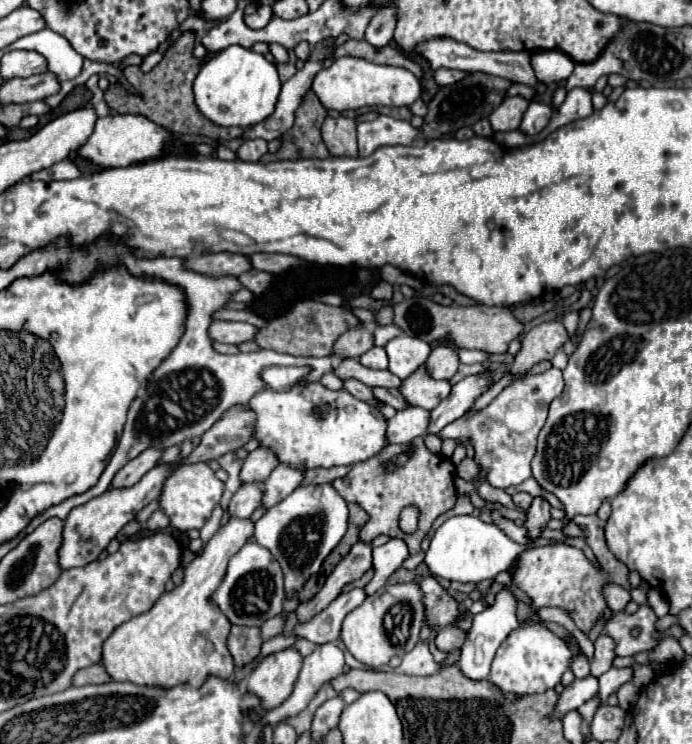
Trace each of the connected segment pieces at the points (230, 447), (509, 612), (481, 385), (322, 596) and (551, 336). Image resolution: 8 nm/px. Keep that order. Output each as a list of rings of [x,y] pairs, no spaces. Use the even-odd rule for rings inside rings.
[[[235,406],[209,432],[205,432],[201,444],[189,458],[185,458],[185,462],[205,462],[223,452],[235,452],[251,440],[251,424],[253,412],[245,410],[245,406]]]
[[[503,590],[497,596],[497,602],[491,608],[485,608],[481,614],[477,614],[471,622],[471,628],[467,632],[467,640],[461,646],[461,660],[459,660],[459,668],[461,672],[471,678],[471,680],[485,680],[491,668],[491,660],[497,652],[497,648],[501,646],[501,642],[519,626],[517,618],[515,618],[515,598],[509,590]]]
[[[491,374],[467,376],[465,380],[457,382],[451,388],[451,394],[445,400],[441,400],[435,410],[431,410],[431,424],[427,426],[427,434],[439,436],[439,432],[447,424],[451,424],[451,420],[463,416],[473,406],[473,402],[485,392],[489,382],[491,382]]]
[[[357,542],[349,554],[337,564],[337,568],[329,574],[325,586],[309,600],[301,602],[297,608],[297,620],[305,624],[315,614],[319,614],[323,608],[327,608],[347,584],[361,578],[371,568],[371,544],[369,542]]]
[[[545,322],[527,332],[527,336],[521,342],[521,350],[517,352],[509,374],[513,380],[519,380],[519,376],[527,376],[531,366],[535,366],[541,360],[551,360],[555,352],[569,340],[565,328],[561,322]]]

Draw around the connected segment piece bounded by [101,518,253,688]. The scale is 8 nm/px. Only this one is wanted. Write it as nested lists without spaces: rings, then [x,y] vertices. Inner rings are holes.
[[[231,518],[205,544],[203,554],[185,566],[185,580],[179,588],[165,592],[149,612],[115,628],[101,650],[101,664],[113,680],[157,688],[175,688],[179,684],[201,688],[209,676],[227,680],[233,674],[235,662],[227,648],[231,624],[207,598],[221,584],[229,558],[249,536],[253,536],[253,522]]]

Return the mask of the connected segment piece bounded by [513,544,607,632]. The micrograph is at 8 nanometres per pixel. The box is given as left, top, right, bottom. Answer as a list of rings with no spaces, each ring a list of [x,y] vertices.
[[[549,544],[549,546],[537,546],[537,548],[525,548],[513,562],[513,584],[523,590],[531,604],[529,608],[533,612],[539,612],[539,608],[545,606],[559,606],[559,608],[571,608],[575,600],[585,600],[585,614],[587,614],[587,632],[591,630],[593,622],[601,614],[601,610],[607,606],[601,596],[601,586],[607,582],[607,576],[593,568],[581,550],[571,548],[567,544]]]

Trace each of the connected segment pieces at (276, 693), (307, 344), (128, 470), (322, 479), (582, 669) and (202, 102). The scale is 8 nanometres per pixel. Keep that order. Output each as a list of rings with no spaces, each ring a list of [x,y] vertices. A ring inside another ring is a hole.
[[[287,648],[263,658],[255,666],[247,678],[247,692],[259,696],[259,708],[247,710],[249,720],[261,722],[263,712],[277,708],[283,704],[283,700],[287,700],[287,696],[291,696],[291,688],[295,688],[301,664],[301,654],[295,648]]]
[[[301,300],[291,306],[291,310],[273,322],[269,322],[265,328],[259,328],[255,334],[255,344],[259,348],[271,348],[277,352],[289,352],[289,354],[303,354],[303,356],[327,356],[331,354],[333,342],[347,332],[347,328],[361,326],[361,320],[353,316],[343,306],[329,306],[313,300]]]
[[[147,448],[143,454],[139,454],[139,456],[133,458],[131,462],[127,462],[127,464],[115,474],[111,486],[113,486],[113,488],[131,488],[131,486],[135,486],[151,468],[155,468],[159,456],[161,456],[161,450],[157,450],[157,448]]]
[[[347,466],[307,470],[307,472],[303,474],[303,484],[301,484],[301,486],[307,486],[307,484],[329,484],[329,482],[333,482],[335,478],[343,478],[347,472],[349,472]]]
[[[567,642],[567,646],[573,650],[571,654],[571,672],[575,674],[575,678],[583,678],[583,676],[589,676],[589,660],[583,652],[577,650],[577,642]]]
[[[231,46],[203,64],[201,72],[193,82],[193,92],[197,108],[211,122],[219,126],[247,128],[271,116],[281,92],[281,80],[275,62],[269,62],[263,54],[257,54],[249,48]],[[221,106],[225,106],[227,112],[221,112]]]

